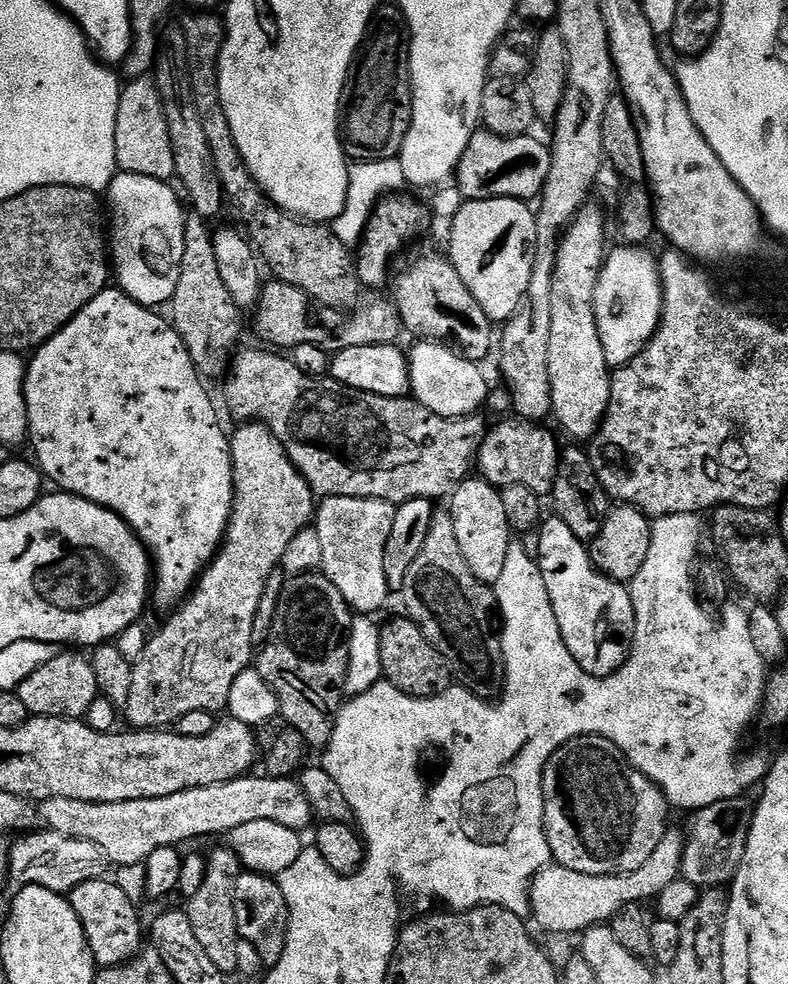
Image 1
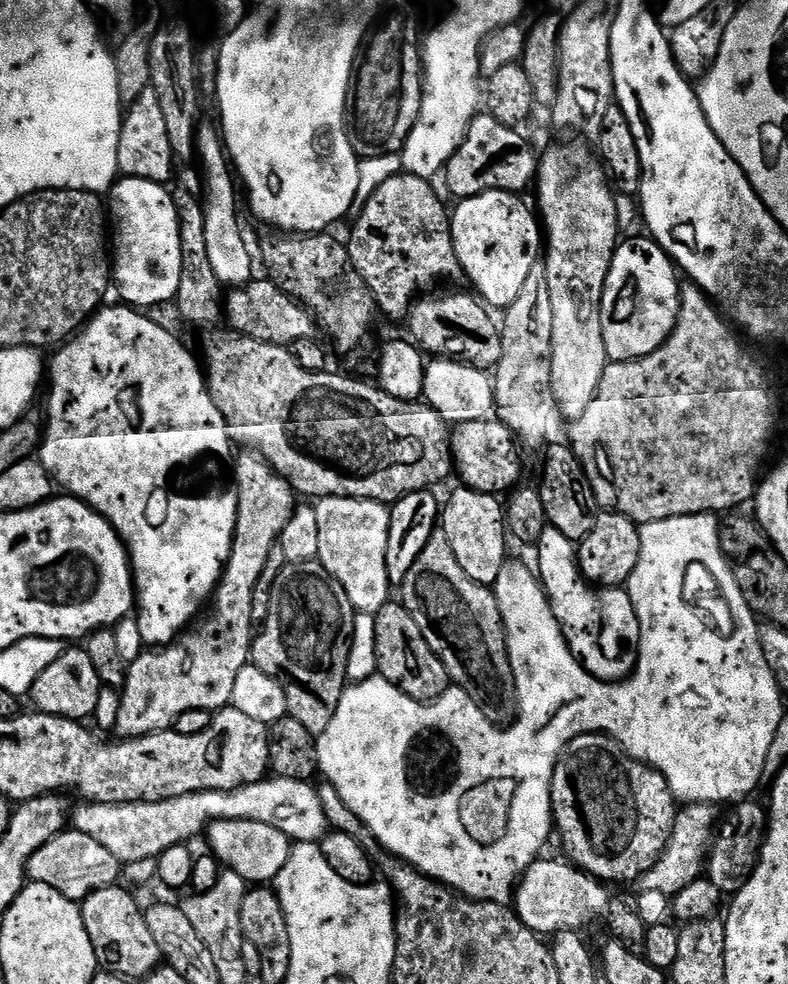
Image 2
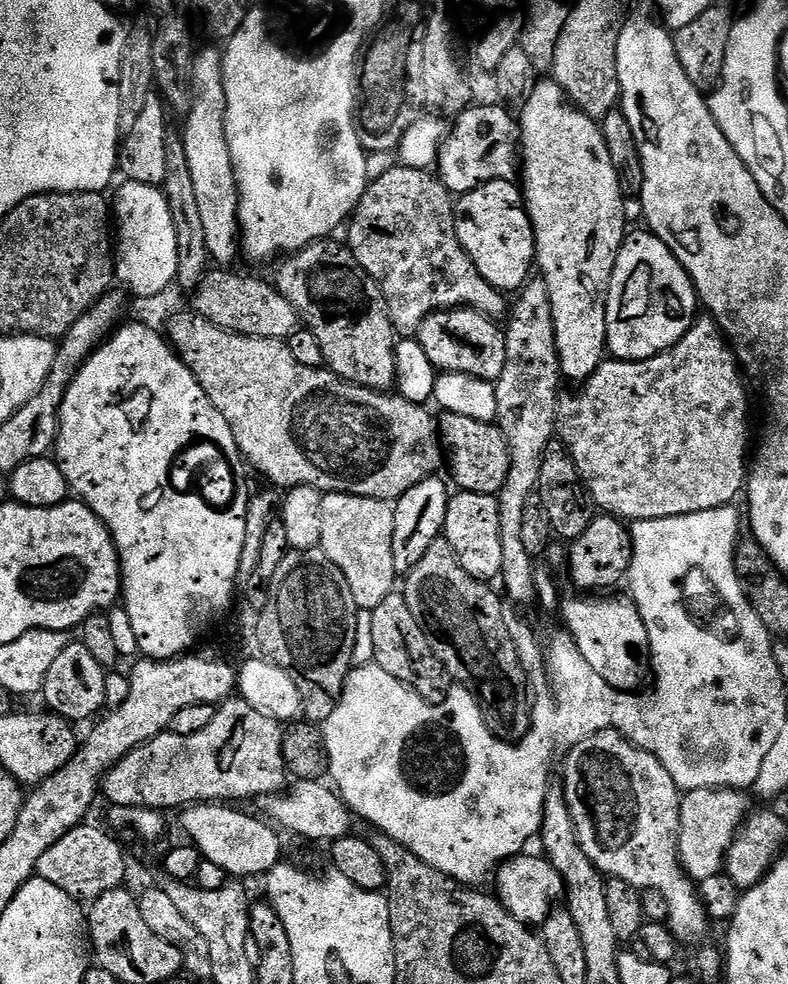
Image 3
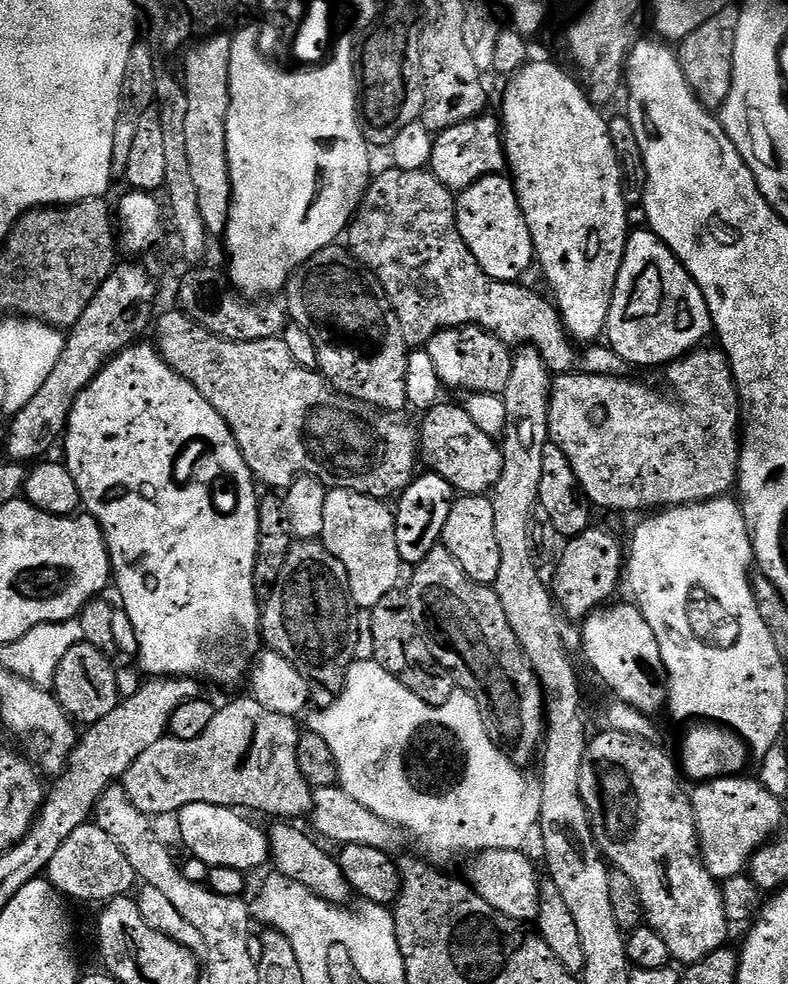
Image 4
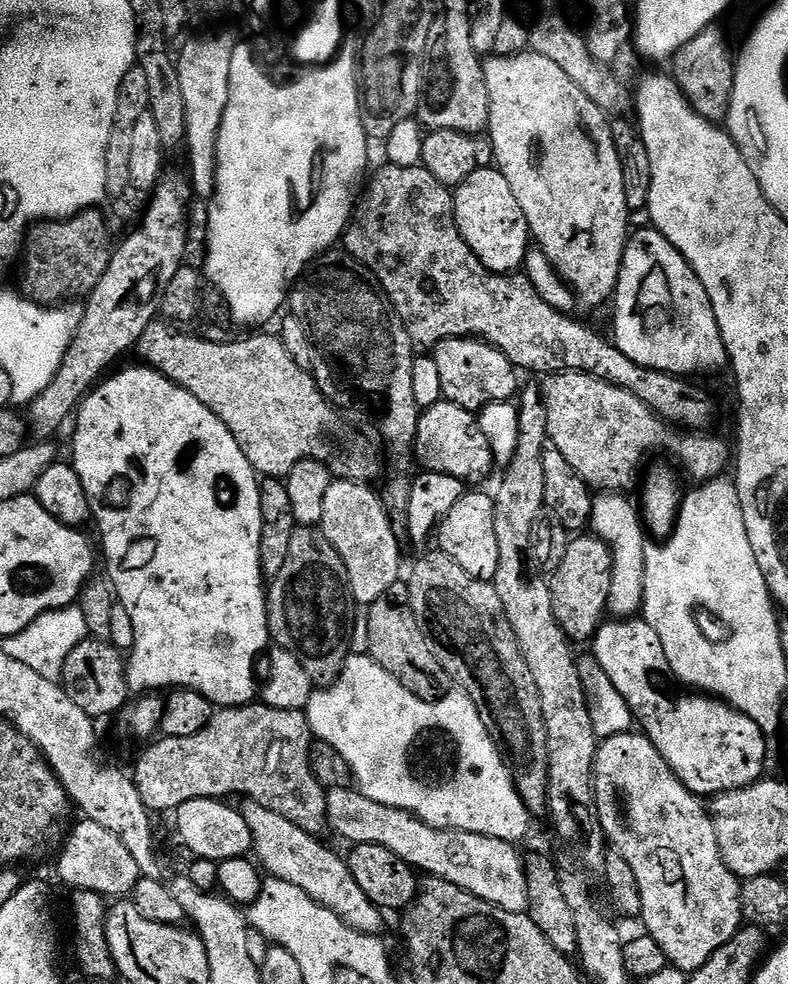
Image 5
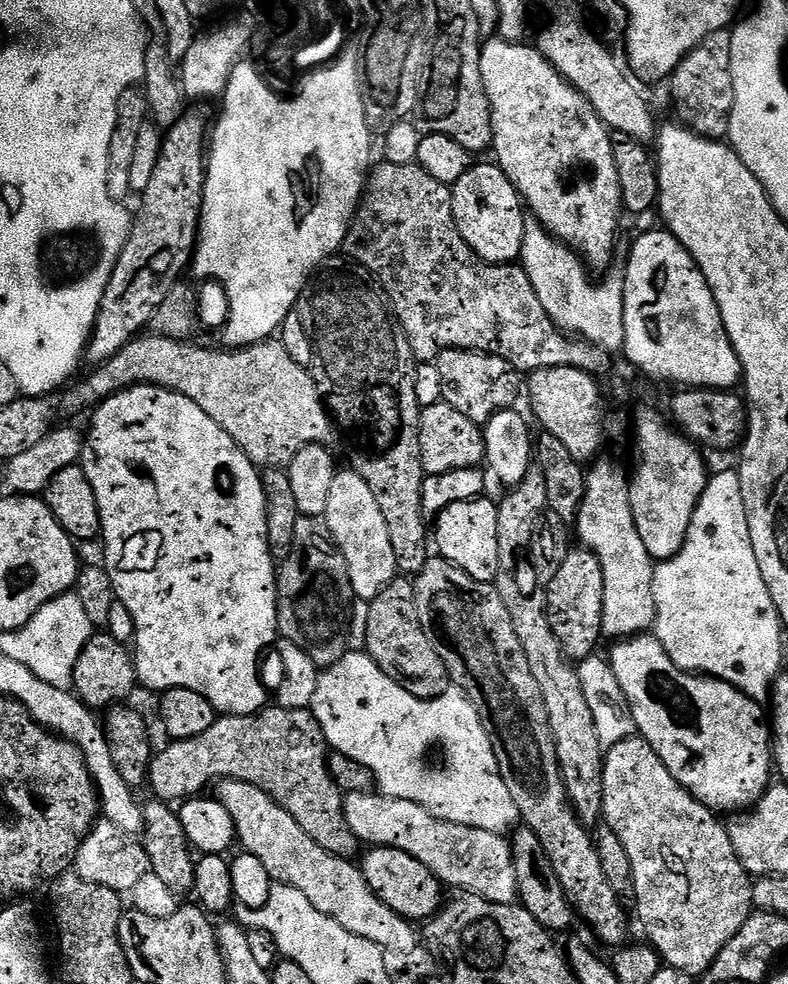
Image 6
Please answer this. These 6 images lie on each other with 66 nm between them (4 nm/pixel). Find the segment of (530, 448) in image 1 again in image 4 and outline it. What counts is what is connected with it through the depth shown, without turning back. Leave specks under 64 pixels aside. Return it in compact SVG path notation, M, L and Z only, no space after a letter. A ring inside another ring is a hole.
M437 402L423 413L424 425L418 428L420 456L429 464L435 475L446 478L457 493L465 496L483 496L491 493L498 482L504 465L504 453L501 445L490 434L478 430L474 418L457 404Z

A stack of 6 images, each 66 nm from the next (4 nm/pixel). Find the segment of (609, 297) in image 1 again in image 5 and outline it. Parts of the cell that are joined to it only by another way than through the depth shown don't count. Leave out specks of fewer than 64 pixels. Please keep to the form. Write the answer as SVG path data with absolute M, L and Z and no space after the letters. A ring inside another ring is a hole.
M645 226L641 232L633 231L628 237L628 245L624 247L624 257L620 263L620 277L616 283L615 304L611 335L618 350L622 350L626 358L634 358L638 366L685 378L695 377L695 372L716 372L719 368L729 367L728 351L722 342L718 318L714 318L714 306L710 306L710 294L706 294L706 286L698 282L698 274L694 274L676 247L651 226Z

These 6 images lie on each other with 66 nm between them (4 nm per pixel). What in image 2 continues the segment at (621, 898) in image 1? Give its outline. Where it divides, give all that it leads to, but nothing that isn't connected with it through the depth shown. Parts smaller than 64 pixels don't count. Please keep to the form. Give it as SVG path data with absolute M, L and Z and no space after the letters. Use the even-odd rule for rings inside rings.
M684 804L683 807L681 807L679 811L677 811L676 821L674 822L674 826L672 827L672 833L670 834L670 838L668 839L668 844L666 847L664 847L664 853L656 859L656 865L654 865L652 868L649 868L648 871L645 872L638 881L638 887L640 887L642 891L661 892L661 894L664 895L665 898L671 898L675 896L677 892L682 891L683 888L687 886L690 882L701 879L702 873L705 871L706 868L706 857L711 849L712 841L714 839L714 833L717 831L718 828L718 820L716 824L716 812L717 809L711 804ZM536 859L524 871L514 893L514 911L531 932L535 932L544 938L551 938L558 932L583 929L583 924L588 923L594 916L603 917L607 913L610 899L607 883L597 880L595 876L589 876L587 872L581 872L579 868L563 859L560 859L561 861L544 859Z

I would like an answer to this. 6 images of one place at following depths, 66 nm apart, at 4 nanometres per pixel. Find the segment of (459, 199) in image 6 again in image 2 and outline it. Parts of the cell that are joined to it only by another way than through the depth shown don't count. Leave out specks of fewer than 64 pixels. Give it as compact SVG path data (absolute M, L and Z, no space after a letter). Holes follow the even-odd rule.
M483 192L459 201L450 212L454 250L463 275L476 287L475 295L492 310L512 305L526 283L530 266L542 256L541 221L520 199L515 192Z

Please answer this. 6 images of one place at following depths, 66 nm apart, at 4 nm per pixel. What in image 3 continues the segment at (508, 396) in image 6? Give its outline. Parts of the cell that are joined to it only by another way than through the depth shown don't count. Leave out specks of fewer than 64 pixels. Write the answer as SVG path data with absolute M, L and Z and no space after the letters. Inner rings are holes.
M450 308L446 312L435 312L426 317L420 327L418 341L430 362L436 368L437 373L466 374L479 380L494 382L506 367L504 328L496 324L499 323L493 317L485 316L482 312L475 312L473 308Z

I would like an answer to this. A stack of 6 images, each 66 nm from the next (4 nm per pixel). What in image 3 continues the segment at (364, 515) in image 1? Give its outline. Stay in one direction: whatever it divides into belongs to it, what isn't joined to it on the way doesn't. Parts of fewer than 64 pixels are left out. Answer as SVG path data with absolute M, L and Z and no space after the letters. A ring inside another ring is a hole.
M330 492L322 502L320 551L346 574L357 609L374 609L397 587L394 566L394 508L389 501Z

